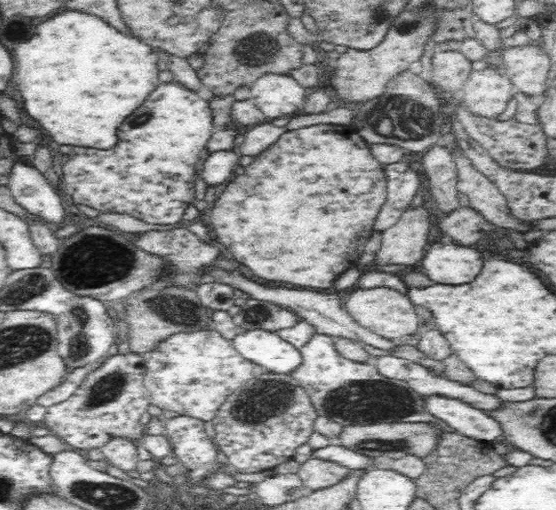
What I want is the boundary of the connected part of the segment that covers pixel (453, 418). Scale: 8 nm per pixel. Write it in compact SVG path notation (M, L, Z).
M433 396L425 400L425 408L456 433L474 440L491 445L504 435L502 425L494 417L462 401Z

